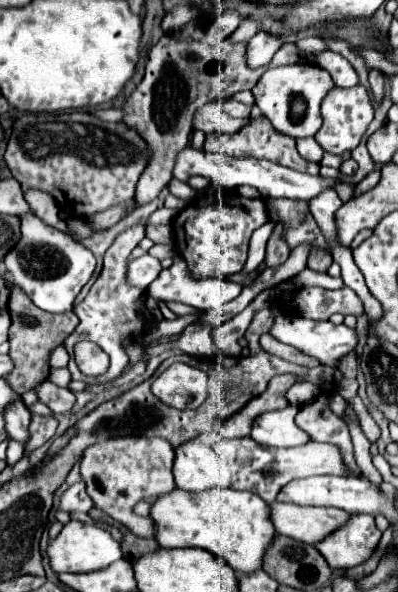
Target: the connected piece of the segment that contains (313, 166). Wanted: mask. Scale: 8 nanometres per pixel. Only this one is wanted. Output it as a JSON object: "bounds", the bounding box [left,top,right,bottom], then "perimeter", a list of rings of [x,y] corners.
{"bounds":[204,117,320,175],"perimeter":[[[258,117],[254,119],[248,127],[240,129],[238,133],[212,133],[206,135],[206,143],[204,143],[204,151],[212,151],[212,153],[226,153],[232,157],[254,157],[254,159],[268,159],[280,165],[286,165],[290,169],[296,171],[306,171],[310,175],[318,175],[320,173],[320,165],[314,161],[306,161],[300,157],[300,153],[296,151],[296,143],[292,137],[286,137],[282,133],[278,133],[276,129],[272,129],[270,121],[266,121],[266,117]]]}

